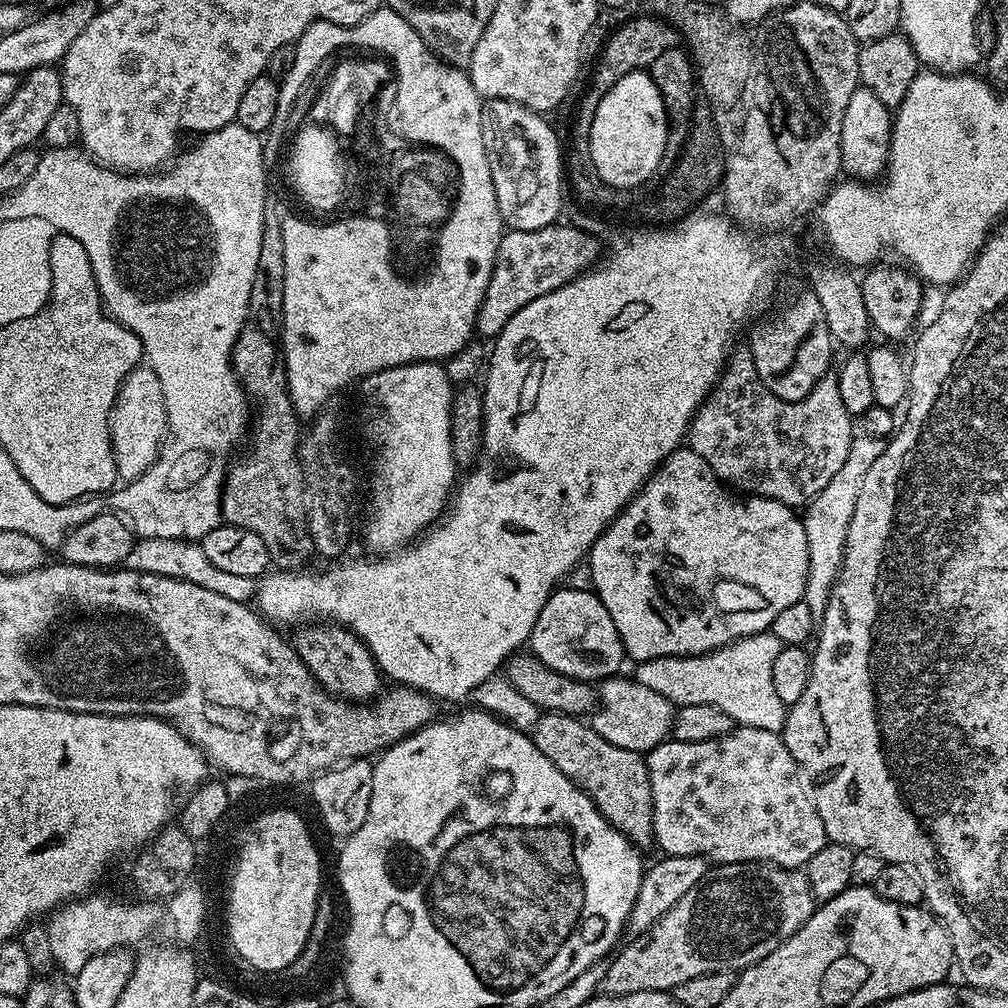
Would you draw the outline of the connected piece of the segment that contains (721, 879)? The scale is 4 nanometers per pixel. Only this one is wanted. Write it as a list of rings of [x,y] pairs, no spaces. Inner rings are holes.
[[[747,860],[737,864],[717,864],[709,867],[708,875],[704,877],[702,882],[698,882],[698,886],[690,886],[690,890],[686,890],[686,894],[682,894],[682,898],[678,898],[678,902],[674,902],[674,906],[670,906],[670,910],[666,910],[666,914],[662,914],[662,918],[658,918],[658,922],[654,922],[654,926],[650,926],[650,930],[646,930],[641,936],[631,937],[627,941],[629,944],[624,949],[621,947],[611,957],[611,960],[613,959],[612,965],[609,963],[604,971],[603,991],[610,996],[625,996],[639,992],[671,993],[678,986],[682,986],[682,982],[687,982],[690,978],[698,978],[698,974],[714,974],[715,972],[726,971],[739,973],[750,965],[757,964],[762,958],[766,958],[766,954],[778,950],[778,946],[782,946],[782,942],[789,940],[812,917],[817,907],[818,902],[810,890],[808,877],[801,869],[783,868],[777,864],[768,864],[765,860]]]

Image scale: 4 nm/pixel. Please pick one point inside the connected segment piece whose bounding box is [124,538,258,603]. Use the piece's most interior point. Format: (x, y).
(183, 559)

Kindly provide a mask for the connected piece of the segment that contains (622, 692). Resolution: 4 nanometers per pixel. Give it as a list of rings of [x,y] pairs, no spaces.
[[[617,674],[601,680],[598,684],[598,703],[591,713],[592,729],[606,742],[614,746],[622,746],[622,750],[634,750],[647,754],[657,748],[672,734],[672,720],[676,716],[676,708],[662,694],[654,694],[650,686],[642,686],[635,678]]]

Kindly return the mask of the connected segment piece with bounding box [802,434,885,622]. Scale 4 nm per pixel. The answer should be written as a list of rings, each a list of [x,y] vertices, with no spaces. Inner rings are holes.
[[[856,434],[852,437],[850,454],[846,454],[846,462],[838,469],[838,474],[822,486],[822,490],[803,509],[802,519],[806,530],[806,550],[808,551],[808,573],[804,583],[802,599],[819,622],[824,617],[826,602],[830,598],[833,586],[840,573],[844,561],[846,546],[846,530],[850,530],[850,518],[854,518],[854,505],[858,503],[858,490],[862,490],[862,478],[866,478],[870,466],[882,458],[885,441]]]

